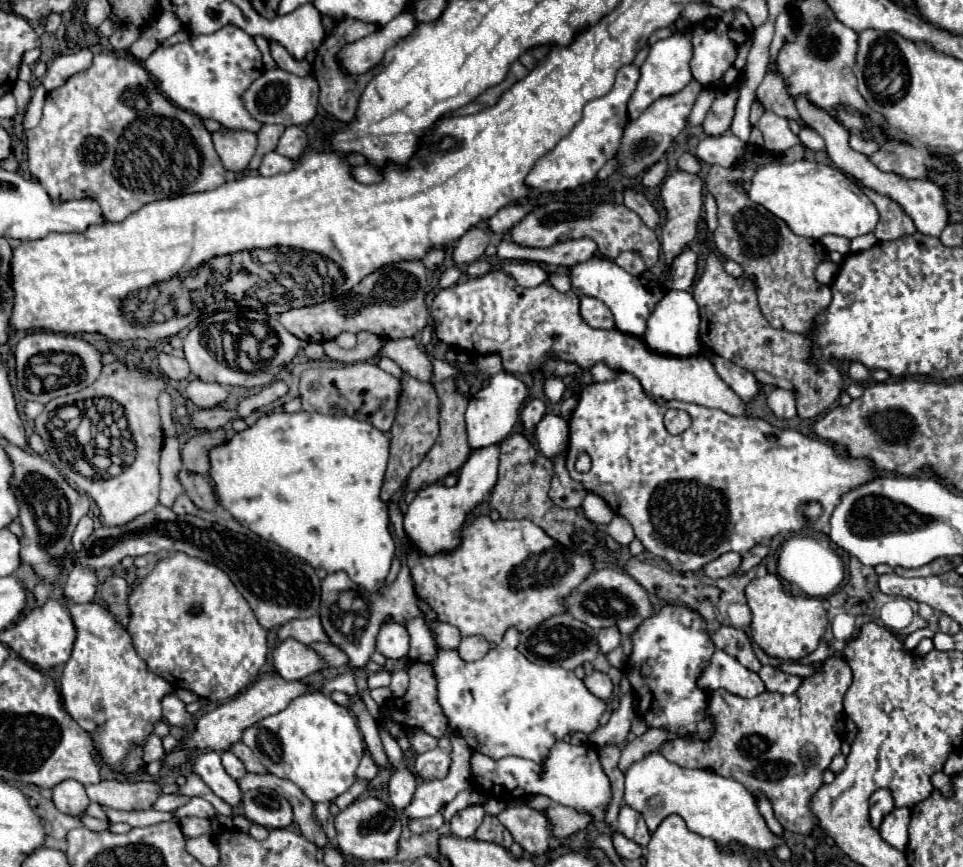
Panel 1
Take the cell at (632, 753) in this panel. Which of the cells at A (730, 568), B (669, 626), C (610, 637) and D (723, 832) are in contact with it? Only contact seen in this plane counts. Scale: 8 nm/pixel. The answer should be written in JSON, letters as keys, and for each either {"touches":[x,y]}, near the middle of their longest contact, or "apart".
{"A":"apart","B":{"touches":[665,728]},"C":"apart","D":{"touches":[640,759]}}

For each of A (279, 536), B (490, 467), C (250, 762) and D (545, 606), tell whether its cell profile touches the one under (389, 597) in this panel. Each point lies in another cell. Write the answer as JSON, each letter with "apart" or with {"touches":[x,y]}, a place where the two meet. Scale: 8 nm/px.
{"A":{"touches":[356,583]},"B":{"touches":[403,526]},"C":"apart","D":{"touches":[409,571]}}

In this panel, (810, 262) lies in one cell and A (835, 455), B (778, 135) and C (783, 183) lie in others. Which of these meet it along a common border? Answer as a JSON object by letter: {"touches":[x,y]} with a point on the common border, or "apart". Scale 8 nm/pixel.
{"A":"apart","B":{"touches":[782,152]},"C":{"touches":[778,217]}}

